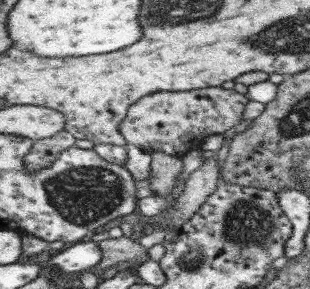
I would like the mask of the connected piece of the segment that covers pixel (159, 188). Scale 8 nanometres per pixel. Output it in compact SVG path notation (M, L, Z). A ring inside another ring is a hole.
M153 152L151 175L148 179L150 189L156 195L168 196L176 185L178 175L182 173L182 159L179 156L168 155L164 152Z

